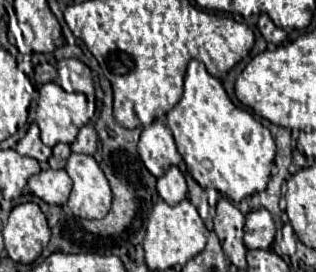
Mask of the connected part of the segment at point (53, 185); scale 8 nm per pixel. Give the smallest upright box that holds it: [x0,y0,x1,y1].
[28,170,72,206]

